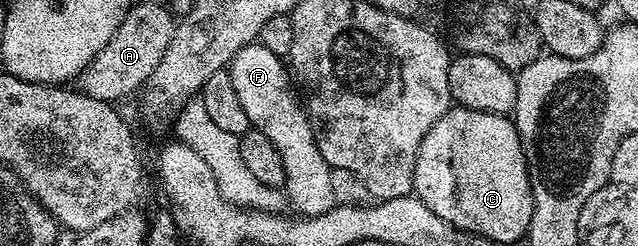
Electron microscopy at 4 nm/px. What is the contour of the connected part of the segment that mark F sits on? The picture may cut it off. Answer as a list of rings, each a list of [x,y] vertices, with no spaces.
[[[253,42],[238,50],[231,62],[230,71],[234,90],[242,101],[242,110],[246,110],[249,125],[267,136],[281,155],[285,166],[285,182],[282,188],[286,193],[287,203],[291,207],[293,204],[300,216],[328,213],[338,200],[335,190],[332,189],[334,172],[318,150],[312,124],[290,79],[285,61],[278,54],[266,50],[266,46]]]

